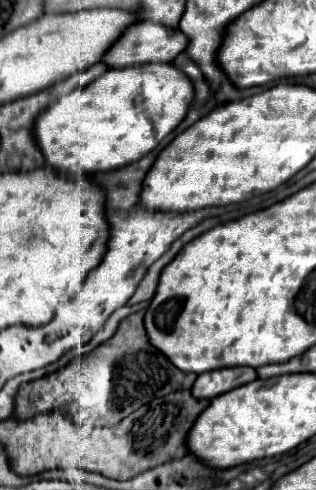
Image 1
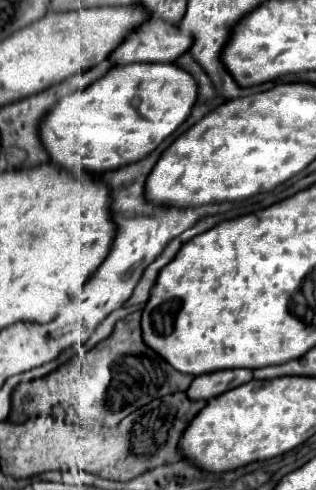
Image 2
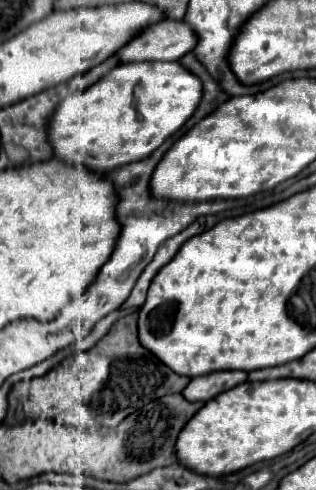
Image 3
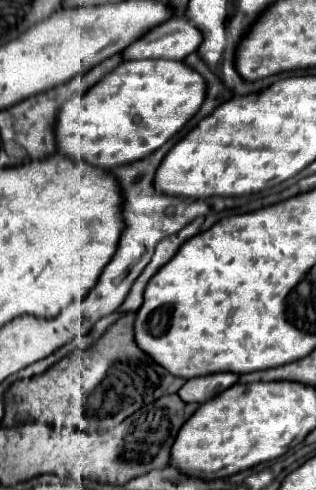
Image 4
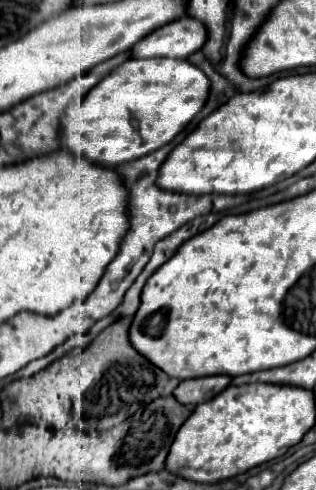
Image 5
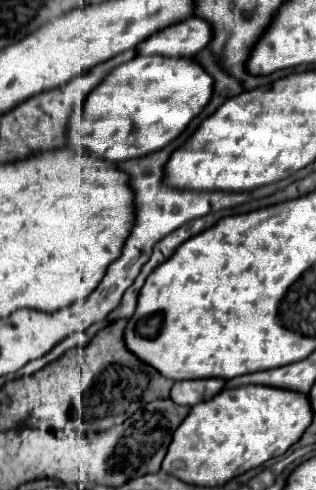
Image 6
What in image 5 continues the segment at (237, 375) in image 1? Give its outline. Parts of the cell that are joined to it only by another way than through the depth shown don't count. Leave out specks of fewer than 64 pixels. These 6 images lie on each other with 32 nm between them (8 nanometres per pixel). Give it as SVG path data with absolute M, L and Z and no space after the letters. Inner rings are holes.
M206 376L206 378L192 378L192 380L184 380L180 382L180 386L174 390L174 396L178 398L178 402L182 404L200 404L210 400L212 396L220 394L222 390L226 390L232 382L232 376Z

